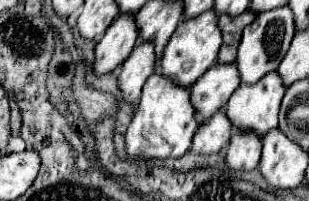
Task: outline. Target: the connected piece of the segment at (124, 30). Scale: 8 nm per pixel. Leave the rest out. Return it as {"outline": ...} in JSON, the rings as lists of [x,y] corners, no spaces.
{"outline":[[[117,16],[113,24],[105,30],[103,38],[95,48],[93,72],[95,76],[115,72],[135,48],[135,18],[133,16]]]}

